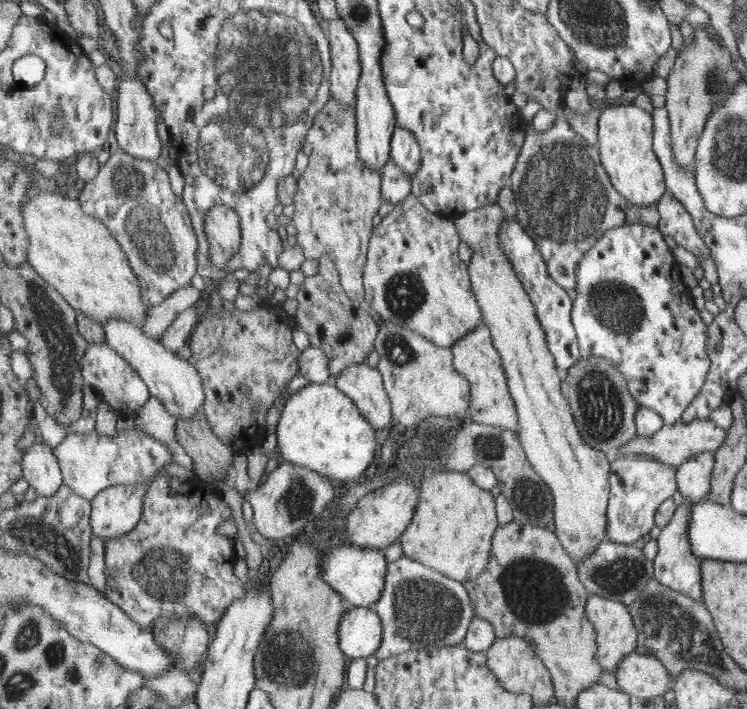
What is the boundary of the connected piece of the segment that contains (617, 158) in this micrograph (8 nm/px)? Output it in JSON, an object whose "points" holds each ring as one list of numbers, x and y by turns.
{"points":[[630,104,605,106,599,120,600,157,612,178,613,186,637,207,655,206,663,198,663,175,660,161,652,151,652,116,649,112]]}

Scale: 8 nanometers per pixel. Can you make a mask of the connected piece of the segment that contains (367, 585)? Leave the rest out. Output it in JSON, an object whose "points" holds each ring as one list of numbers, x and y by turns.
{"points":[[345,541,330,548,321,558,324,579,329,581,351,606,359,607,373,607,380,600,388,579,389,564,384,550,360,547]]}

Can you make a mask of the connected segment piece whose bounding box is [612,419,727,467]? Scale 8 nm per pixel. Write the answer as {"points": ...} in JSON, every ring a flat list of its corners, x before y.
{"points":[[709,419,691,420,687,424,683,424,681,420,676,423,665,425,655,431,655,433,630,440,623,447,620,447,617,452,613,453,613,457,621,457,629,453,639,453,641,455,651,455,653,459,661,461,661,463,669,464,678,467,682,462,689,460,691,456,699,454,699,452,715,452,723,440,725,440,727,431,717,427]]}

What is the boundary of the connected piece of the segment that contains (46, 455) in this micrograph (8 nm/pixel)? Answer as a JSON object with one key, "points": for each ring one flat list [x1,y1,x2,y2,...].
{"points":[[41,440,26,448,24,478,37,495,51,497,64,483,64,476,53,448]]}

